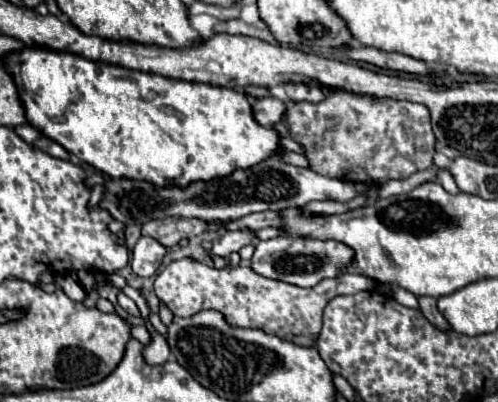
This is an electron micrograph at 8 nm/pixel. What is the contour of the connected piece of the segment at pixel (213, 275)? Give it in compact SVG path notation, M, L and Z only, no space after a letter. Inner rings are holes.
M189 258L171 262L155 278L157 298L175 316L193 316L199 310L219 310L229 324L239 328L259 328L267 334L279 336L283 340L295 342L299 346L315 346L321 332L321 316L327 302L339 294L357 294L363 290L373 290L377 284L355 272L339 274L337 278L321 280L313 288L301 288L279 280L269 280L255 274L251 268L229 268L217 270Z

